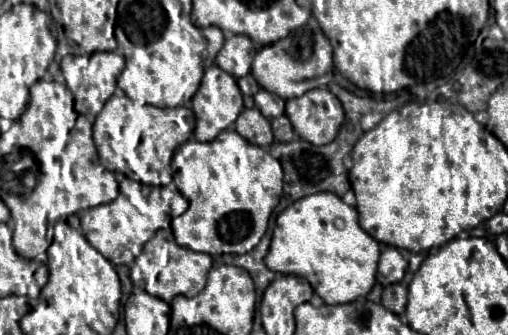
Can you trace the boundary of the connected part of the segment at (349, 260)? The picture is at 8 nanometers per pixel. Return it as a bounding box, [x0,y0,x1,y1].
[266,192,380,304]

